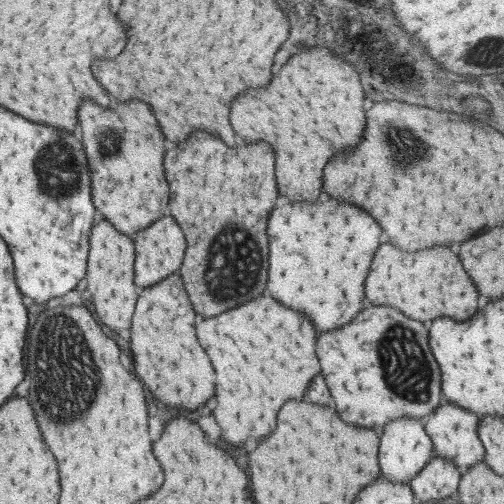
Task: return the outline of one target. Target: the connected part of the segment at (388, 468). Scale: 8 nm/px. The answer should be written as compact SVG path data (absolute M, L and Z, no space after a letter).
M409 416L394 418L380 432L379 467L381 476L390 482L409 483L428 464L434 455L432 439L426 434L424 421Z

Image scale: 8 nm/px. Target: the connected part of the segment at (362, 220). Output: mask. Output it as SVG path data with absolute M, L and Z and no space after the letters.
M326 192L316 204L292 204L280 196L268 220L268 292L284 306L308 316L318 332L344 326L364 308L364 278L380 246L380 236L382 230L374 218L350 204L332 200Z

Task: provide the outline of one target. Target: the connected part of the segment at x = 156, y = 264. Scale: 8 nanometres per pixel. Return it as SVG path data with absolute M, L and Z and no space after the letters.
M164 216L160 218L160 222L152 224L150 228L138 232L134 238L135 241L135 263L134 263L134 282L140 288L148 288L154 286L156 282L168 278L170 274L178 272L184 252L186 250L186 242L184 242L184 234L180 230L180 226L170 218Z

